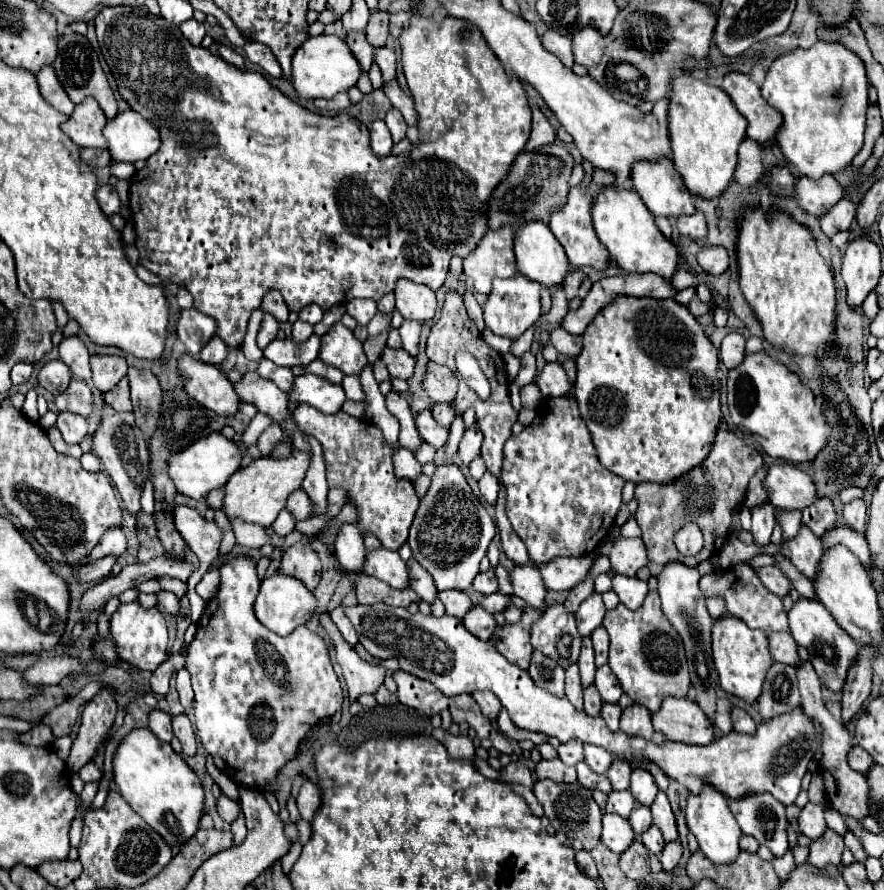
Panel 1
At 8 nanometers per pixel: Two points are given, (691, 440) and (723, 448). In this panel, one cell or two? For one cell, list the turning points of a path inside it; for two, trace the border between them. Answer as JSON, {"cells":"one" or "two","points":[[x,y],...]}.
{"cells":"two","points":[[636,485],[643,482],[671,483],[699,466],[711,453],[711,448],[716,438],[716,431],[724,419]]}

